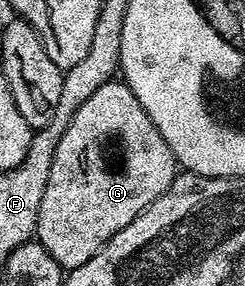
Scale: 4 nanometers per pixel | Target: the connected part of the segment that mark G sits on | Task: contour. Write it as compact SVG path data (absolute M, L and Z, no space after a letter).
M113 81L97 89L74 113L70 125L54 149L54 161L50 165L50 177L46 181L46 193L42 193L42 205L38 209L35 238L58 261L58 265L71 269L86 265L94 253L98 253L142 209L146 209L176 180L178 164L170 145L162 141L162 133L150 121L146 109L138 105L138 97L123 81Z

